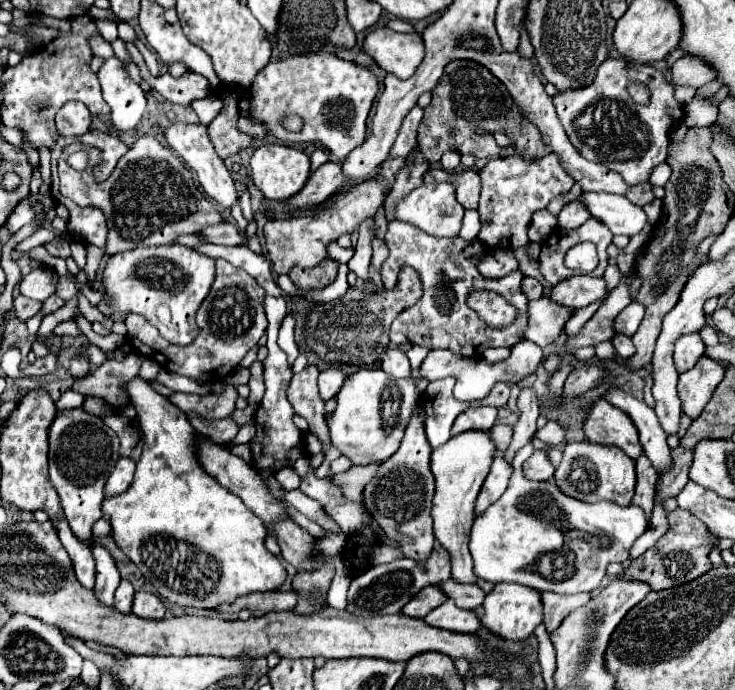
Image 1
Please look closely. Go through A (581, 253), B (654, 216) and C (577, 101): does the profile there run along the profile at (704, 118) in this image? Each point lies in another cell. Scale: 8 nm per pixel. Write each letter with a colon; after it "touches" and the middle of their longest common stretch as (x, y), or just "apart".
A: apart
B: apart
C: touches (684, 113)

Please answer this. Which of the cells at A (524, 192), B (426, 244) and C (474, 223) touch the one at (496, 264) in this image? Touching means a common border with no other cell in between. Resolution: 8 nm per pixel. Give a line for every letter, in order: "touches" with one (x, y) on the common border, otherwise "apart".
A: touches (500, 249)
B: touches (489, 277)
C: apart

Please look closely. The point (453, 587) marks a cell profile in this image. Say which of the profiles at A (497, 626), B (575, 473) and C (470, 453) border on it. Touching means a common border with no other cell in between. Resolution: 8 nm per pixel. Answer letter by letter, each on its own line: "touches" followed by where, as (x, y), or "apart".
A: touches (481, 603)
B: apart
C: touches (462, 582)

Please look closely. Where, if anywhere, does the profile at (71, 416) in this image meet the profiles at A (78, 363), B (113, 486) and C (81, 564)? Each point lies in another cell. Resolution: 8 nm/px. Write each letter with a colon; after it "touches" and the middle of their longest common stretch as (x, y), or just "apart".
A: apart
B: touches (107, 478)
C: touches (73, 533)

